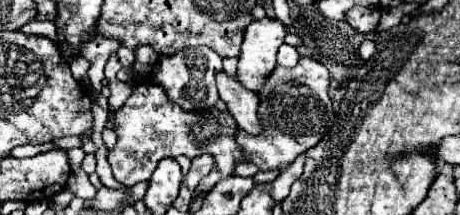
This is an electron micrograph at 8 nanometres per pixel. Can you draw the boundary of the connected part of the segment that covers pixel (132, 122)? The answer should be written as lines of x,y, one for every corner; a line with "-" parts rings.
138,84
134,88
132,96
116,112
116,134
118,144
112,152
108,152
108,162
114,178
124,186
150,180
162,158
196,158
200,154
212,154
216,168
212,168
210,174
200,180
200,186
196,186
196,196
208,194
218,180
234,174
234,166
238,162
246,160
236,144
238,124
228,112
218,110
216,106
202,112
184,112
170,98
166,98
164,90
156,84

